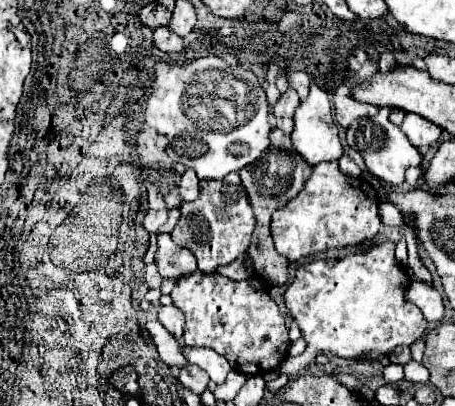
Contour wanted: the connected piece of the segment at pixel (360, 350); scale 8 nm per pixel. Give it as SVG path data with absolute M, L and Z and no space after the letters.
M393 242L375 246L369 252L345 256L341 260L313 260L299 266L293 284L285 292L285 304L289 308L289 314L297 320L303 338L307 340L307 350L301 356L289 356L279 370L285 374L299 374L307 370L311 362L315 362L317 354L335 354L339 358L355 360L361 356L369 356L369 360L377 360L379 356L393 352L397 346L411 346L415 340L425 338L429 328L427 320L415 304L403 300L409 282L411 278L407 270L395 260Z

